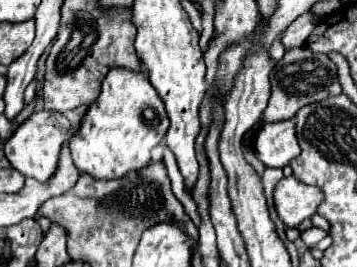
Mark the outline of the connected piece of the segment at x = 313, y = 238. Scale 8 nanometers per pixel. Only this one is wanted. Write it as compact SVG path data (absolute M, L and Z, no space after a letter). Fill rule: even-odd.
M313 226L313 228L309 228L309 230L305 230L305 232L301 232L301 238L303 238L303 242L311 248L313 244L317 244L319 240L323 240L327 236L327 230L323 230L323 228L317 228L317 226Z

